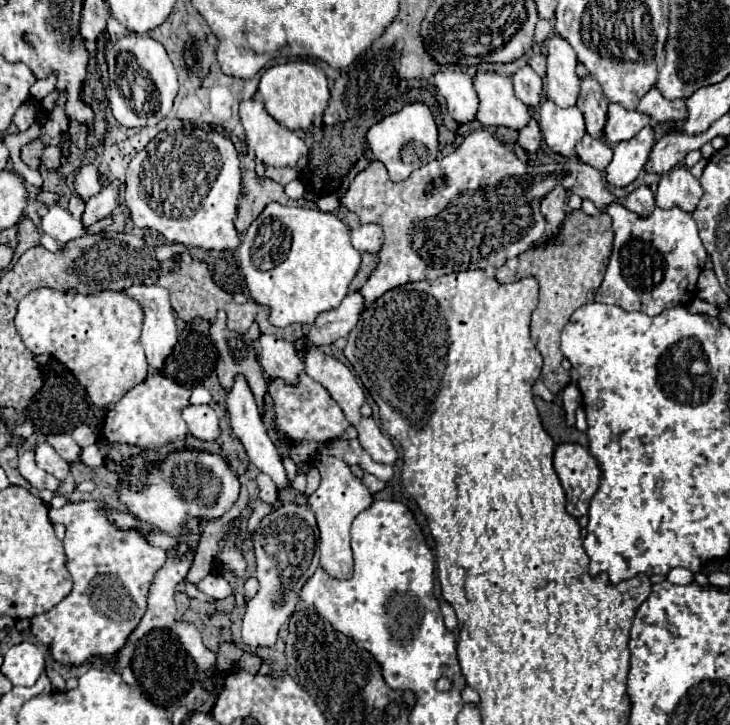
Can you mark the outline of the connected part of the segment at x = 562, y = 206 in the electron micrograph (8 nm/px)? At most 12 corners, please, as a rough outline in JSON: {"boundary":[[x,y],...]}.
{"boundary":[[558,184],[542,198],[540,212],[552,228],[566,218],[566,190]]}

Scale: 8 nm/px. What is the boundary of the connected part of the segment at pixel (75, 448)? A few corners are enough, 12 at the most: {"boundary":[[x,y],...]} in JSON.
{"boundary":[[50,434],[46,442],[66,460],[80,456],[80,446],[70,434]]}

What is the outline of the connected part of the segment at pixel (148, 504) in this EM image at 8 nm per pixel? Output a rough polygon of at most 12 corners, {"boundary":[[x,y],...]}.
{"boundary":[[170,454],[148,488],[118,486],[134,516],[168,536],[222,516],[238,478],[220,454]]}

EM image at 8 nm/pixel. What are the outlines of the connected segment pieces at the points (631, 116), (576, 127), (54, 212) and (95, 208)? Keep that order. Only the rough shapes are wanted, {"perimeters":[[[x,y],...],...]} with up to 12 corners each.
{"perimeters":[[[608,106],[604,144],[632,140],[650,118]],[[544,100],[538,126],[546,146],[574,156],[586,134],[578,108]],[[50,206],[42,232],[58,242],[86,234],[68,210]],[[118,182],[86,202],[84,226],[94,226],[118,206]]]}

